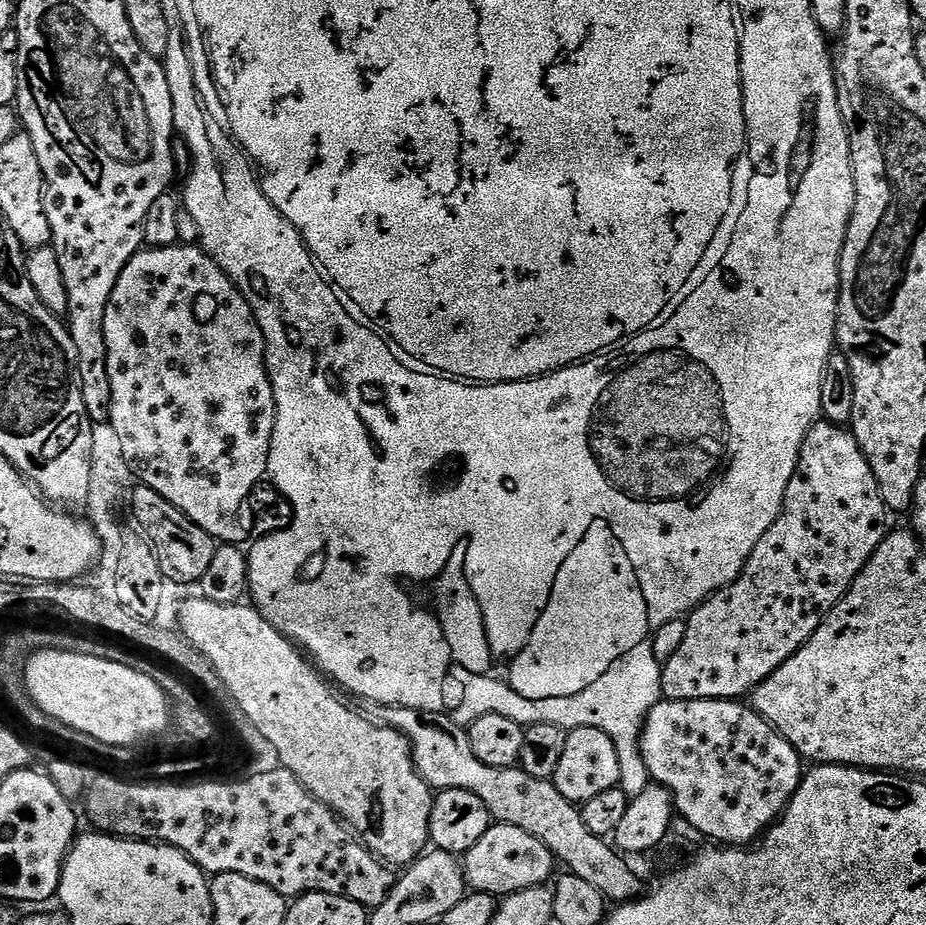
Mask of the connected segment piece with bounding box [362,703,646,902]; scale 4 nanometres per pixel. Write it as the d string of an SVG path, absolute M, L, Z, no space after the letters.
M365 703L363 707L363 715L369 720L398 730L407 738L412 748L412 761L429 788L442 792L470 790L474 798L482 798L495 823L518 826L518 830L534 834L534 838L550 849L563 867L564 864L568 867L565 869L571 875L582 878L582 882L590 882L594 890L604 895L605 901L627 902L637 899L645 891L646 884L636 877L635 870L628 865L631 863L605 837L590 834L586 822L582 822L579 807L562 798L551 780L534 778L534 774L526 774L519 766L495 768L486 766L486 762L478 762L478 758L474 758L474 750L470 750L467 731L443 712L423 712L370 703Z

